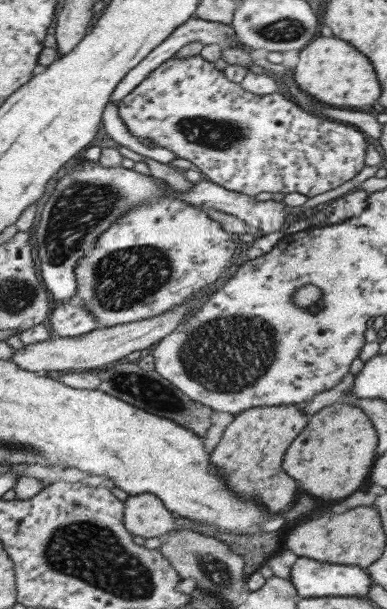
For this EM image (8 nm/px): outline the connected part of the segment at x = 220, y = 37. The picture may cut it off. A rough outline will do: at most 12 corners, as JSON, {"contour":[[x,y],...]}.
{"contour":[[200,18],[178,27],[120,81],[123,101],[151,72],[187,44],[228,47],[232,23]]}

